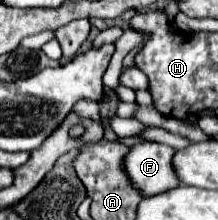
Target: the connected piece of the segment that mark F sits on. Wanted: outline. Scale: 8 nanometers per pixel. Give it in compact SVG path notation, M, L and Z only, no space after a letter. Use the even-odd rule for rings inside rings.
M156 142L132 144L122 160L122 168L130 178L130 184L144 198L148 198L180 186L170 166L172 156L174 148L166 144L156 144Z

